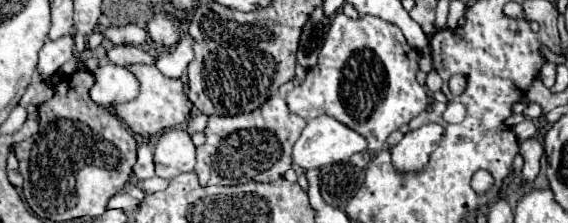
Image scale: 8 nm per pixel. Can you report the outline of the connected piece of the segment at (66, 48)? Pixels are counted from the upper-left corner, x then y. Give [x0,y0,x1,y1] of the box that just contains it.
[37,37,73,81]

